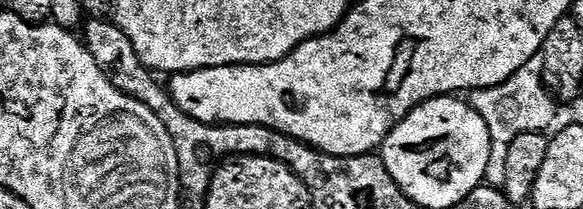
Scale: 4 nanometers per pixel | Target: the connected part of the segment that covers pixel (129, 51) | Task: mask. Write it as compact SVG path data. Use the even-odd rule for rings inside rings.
M92 18L92 19L89 19L87 22L89 24L86 25L84 28L84 36L82 35L82 40L83 40L83 43L87 47L88 53L90 55L92 55L92 57L94 58L94 62L98 62L100 64L101 68L103 68L105 70L111 70L110 79L111 79L112 85L114 85L115 88L119 89L119 91L121 93L123 93L125 96L130 96L130 97L134 98L135 100L142 102L142 104L146 105L147 108L152 113L154 113L157 118L159 118L159 121L162 122L162 124L164 126L166 126L166 130L171 136L172 145L174 145L174 147L175 147L176 161L179 164L179 170L182 170L184 173L194 172L195 174L200 175L202 173L202 170L205 170L206 168L214 168L214 165L216 162L216 160L214 159L214 156L224 156L224 157L220 157L220 158L226 158L229 156L237 156L237 155L271 156L272 159L278 159L279 161L281 161L283 163L287 163L288 167L295 172L299 171L301 169L302 161L300 162L300 152L299 152L299 150L301 151L301 149L299 147L296 147L297 149L292 148L288 152L288 144L290 145L290 140L289 140L289 137L287 137L285 134L276 132L272 128L258 127L256 125L209 125L209 124L198 123L196 120L188 117L188 115L186 115L185 112L182 111L181 108L177 107L177 105L175 103L173 103L171 95L165 90L165 87L163 90L163 88L156 82L157 77L149 69L147 69L143 66L135 66L136 68L116 68L113 70L112 67L114 67L115 64L119 62L119 60L130 60L130 62L136 60L136 51L134 50L132 43L130 42L130 40L128 38L126 38L126 34L123 32L123 30L121 30L121 28L118 27L118 25L116 25L111 19Z

